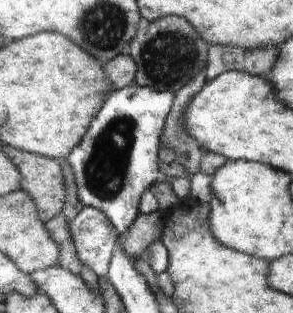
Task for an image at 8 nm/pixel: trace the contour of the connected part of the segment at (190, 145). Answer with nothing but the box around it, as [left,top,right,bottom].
[161,68,207,172]

